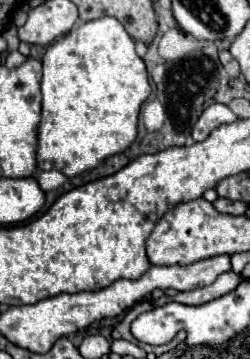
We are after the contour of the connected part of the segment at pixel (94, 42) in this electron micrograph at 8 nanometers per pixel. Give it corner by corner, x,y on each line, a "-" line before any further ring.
104,16
104,18
98,18
98,20
90,20
90,22
84,22
84,24
78,24
74,26
68,34
64,34
60,40
56,40
56,44
50,44
44,58
42,58
42,64
44,64
44,76
42,76
42,122
40,122
40,128
38,128
38,168
40,170
60,170
64,172
68,178
76,176
76,174
82,174
86,170
92,170
96,168
102,160
106,160
108,156
114,156
114,154
120,154
124,152
136,138
136,126
138,126
138,114
140,114
140,106
144,104
144,100
150,96
152,88
150,88
150,82
148,82
148,72
146,72
146,64
144,60
136,54
134,50
134,40
130,38
130,34
124,30
124,26
116,20
116,18
110,18
110,16

